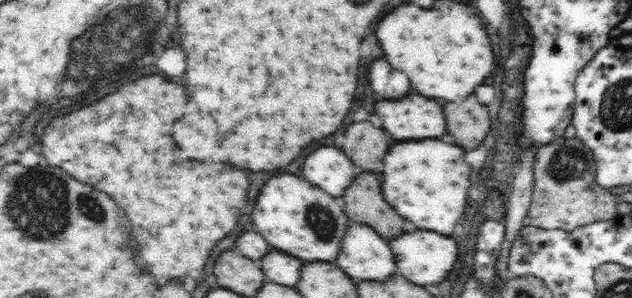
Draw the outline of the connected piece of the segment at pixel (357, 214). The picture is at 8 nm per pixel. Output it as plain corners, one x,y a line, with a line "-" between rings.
367,172
354,178
353,183
345,188
342,200
349,202
353,222
365,222
379,236
399,236
403,232
405,220
383,200
381,196
381,178

